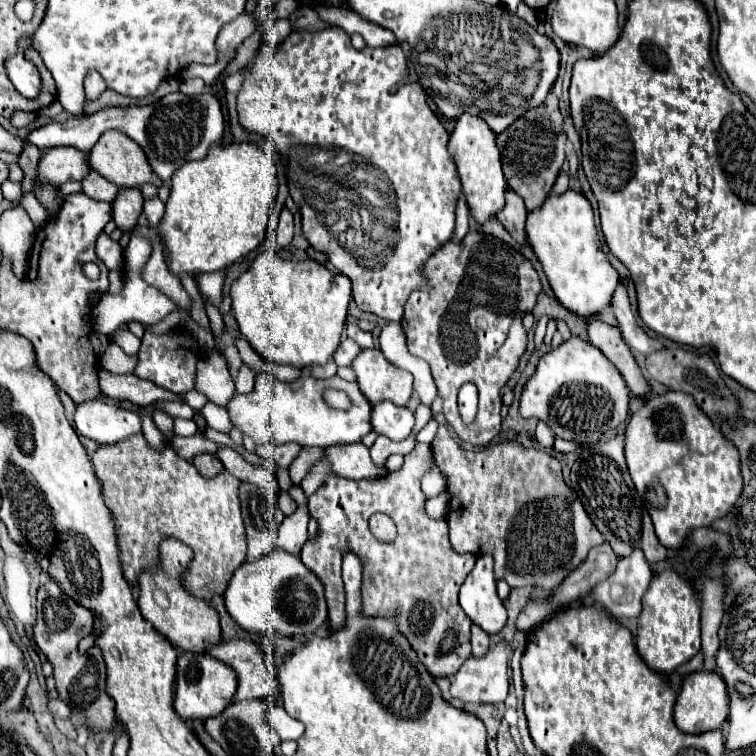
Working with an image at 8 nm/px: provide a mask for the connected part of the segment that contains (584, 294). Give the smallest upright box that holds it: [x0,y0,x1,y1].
[526,190,620,318]

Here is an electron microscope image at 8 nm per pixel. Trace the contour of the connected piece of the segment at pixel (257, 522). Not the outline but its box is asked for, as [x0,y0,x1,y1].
[240,482,284,562]

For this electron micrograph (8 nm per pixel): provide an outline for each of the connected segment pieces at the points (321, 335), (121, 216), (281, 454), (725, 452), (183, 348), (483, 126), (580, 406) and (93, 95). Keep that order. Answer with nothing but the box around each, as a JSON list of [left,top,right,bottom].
[[230,251,352,368],[112,188,144,234],[274,442,300,470],[626,392,742,548],[134,328,204,394],[448,114,506,224],[520,336,630,444],[84,70,106,100]]

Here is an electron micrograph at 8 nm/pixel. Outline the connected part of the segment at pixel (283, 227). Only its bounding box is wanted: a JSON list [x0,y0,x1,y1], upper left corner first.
[276,208,294,248]

